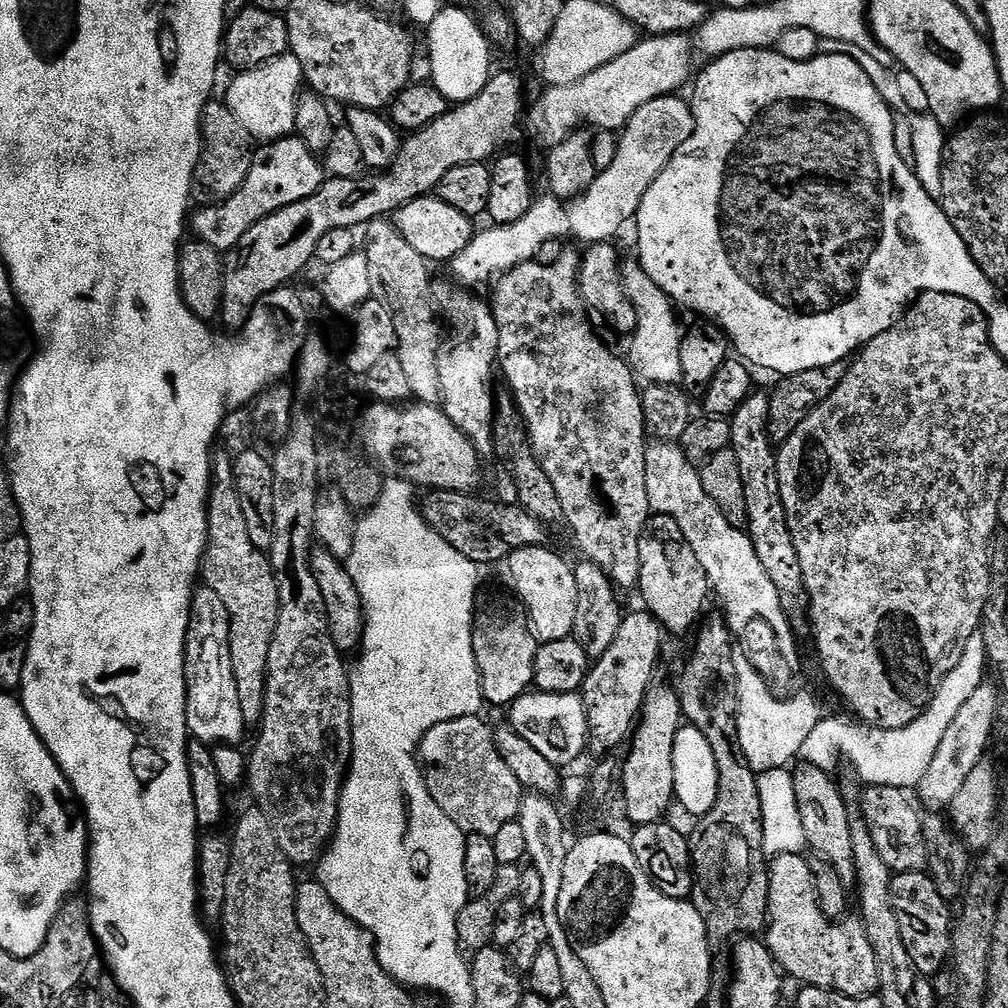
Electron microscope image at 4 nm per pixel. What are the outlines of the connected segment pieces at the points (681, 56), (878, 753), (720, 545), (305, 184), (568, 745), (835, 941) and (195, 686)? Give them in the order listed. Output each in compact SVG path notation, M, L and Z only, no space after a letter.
M687 35L648 36L626 54L586 74L578 82L549 87L532 116L537 138L550 150L566 142L571 132L592 126L588 124L597 124L596 128L605 132L619 133L646 102L679 93L679 88L693 79L692 52L694 56L694 44Z
M980 634L974 635L970 642L966 642L966 650L962 650L958 666L954 666L954 670L946 674L942 686L938 686L928 709L914 722L910 722L910 726L882 729L863 722L851 724L848 720L821 718L818 726L814 726L812 733L806 737L799 759L829 774L835 773L840 759L848 760L849 766L865 780L865 785L919 789L922 778L926 778L926 770L930 770L930 762L934 762L934 754L938 754L938 746L942 746L942 738L946 738L946 730L950 730L950 722L954 722L954 717L970 699L970 694L974 694L974 690L985 683L984 668L988 667L983 638Z
M649 443L646 494L649 509L674 518L682 534L686 534L686 542L690 542L694 554L698 554L698 562L702 562L702 570L706 570L711 591L715 595L717 592L724 603L722 615L728 621L743 659L753 664L771 691L784 694L795 689L796 671L800 668L800 652L796 649L798 637L792 630L792 621L782 610L782 602L778 602L778 590L774 590L774 582L770 582L762 562L758 562L758 554L754 554L747 531L726 522L714 498L706 494L697 465L690 463L675 443Z
M293 134L283 140L265 143L257 147L250 174L246 174L246 182L242 182L239 190L230 194L226 202L201 207L200 213L191 217L191 235L215 252L231 253L239 249L242 238L255 224L286 206L294 206L294 202L302 202L302 198L310 198L310 194L321 188L325 179L324 165L317 153L311 152L299 136Z
M529 690L511 704L510 712L510 727L554 765L572 764L588 748L586 710L583 699L575 692L559 696Z
M782 854L771 861L768 869L770 898L766 943L777 965L801 985L825 988L844 996L870 996L877 991L874 946L866 938L864 922L859 918L829 920L820 909L812 865L801 854Z
M207 586L197 587L192 593L192 617L186 634L184 651L184 673L186 674L186 722L191 739L200 740L209 746L217 744L239 745L246 725L242 718L242 706L238 702L238 685L234 682L234 666L230 662L230 618L226 614L226 602Z

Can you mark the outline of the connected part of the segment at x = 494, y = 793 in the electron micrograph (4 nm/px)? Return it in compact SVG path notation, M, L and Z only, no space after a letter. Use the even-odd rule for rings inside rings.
M479 715L467 716L434 726L422 738L418 759L424 770L424 781L430 790L430 798L442 806L442 814L446 814L446 818L450 818L450 822L454 822L454 826L458 826L465 834L473 832L492 837L498 834L498 830L502 830L502 826L506 826L506 822L519 817L526 789L503 761L493 729L488 729L480 719Z

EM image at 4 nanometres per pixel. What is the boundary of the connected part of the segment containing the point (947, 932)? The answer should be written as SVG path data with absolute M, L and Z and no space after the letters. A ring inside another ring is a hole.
M898 872L892 877L890 898L894 902L894 914L898 914L898 927L902 934L902 942L910 953L914 966L921 977L933 978L949 963L952 955L952 929L954 912L934 886L929 873Z

